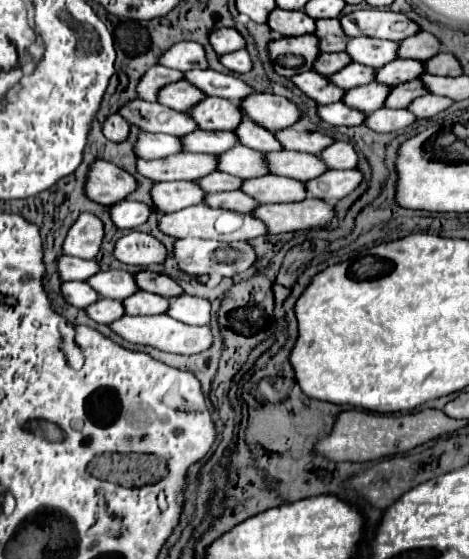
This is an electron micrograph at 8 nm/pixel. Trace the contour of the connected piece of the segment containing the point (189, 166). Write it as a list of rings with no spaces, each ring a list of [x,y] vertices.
[[[179,153],[179,157],[167,157],[165,161],[137,161],[137,171],[153,181],[179,181],[189,179],[197,181],[207,177],[209,173],[217,171],[217,157],[215,155],[201,155],[201,153]]]

